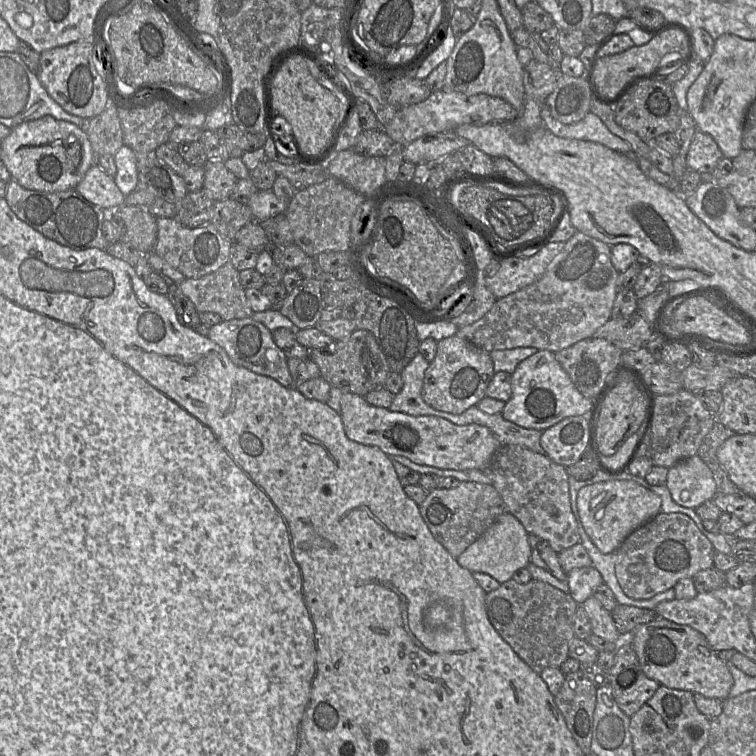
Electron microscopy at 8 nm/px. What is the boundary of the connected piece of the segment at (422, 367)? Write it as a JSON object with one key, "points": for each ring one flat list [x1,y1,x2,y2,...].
{"points":[[417,353,409,364,400,372,402,389,393,398,389,410,411,416,441,416,443,411,429,406,422,398,425,371,430,363,421,353]]}

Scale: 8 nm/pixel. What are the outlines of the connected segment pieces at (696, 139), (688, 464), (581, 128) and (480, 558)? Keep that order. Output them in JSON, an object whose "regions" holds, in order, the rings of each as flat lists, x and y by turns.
{"regions":[[[696,131,687,153,687,168,698,173,712,173,723,153,713,137]],[[697,455,669,467,665,486,676,504,692,509,716,495,713,474]],[[542,104,541,118,544,126,555,136,600,143,623,154,631,152,631,146,625,140,610,132,603,121,591,112,588,112,582,120,576,123,563,124,554,119,549,108]],[[505,512,501,514,475,542,466,548,456,561,458,565,470,573,482,572,488,574,502,584,512,579,513,574,517,570,526,568,530,563,531,552,532,547,528,542,528,532,516,517,509,512]]]}

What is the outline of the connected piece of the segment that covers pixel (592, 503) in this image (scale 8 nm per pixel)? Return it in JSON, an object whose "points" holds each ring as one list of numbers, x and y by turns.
{"points":[[607,480,578,491,577,508,587,535,603,554,616,551,633,531,660,513,661,498,632,480]]}

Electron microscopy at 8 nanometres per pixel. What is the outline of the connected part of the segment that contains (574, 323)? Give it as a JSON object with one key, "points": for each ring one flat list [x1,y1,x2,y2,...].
{"points":[[577,231,536,282,496,299,481,319,459,327,456,335,487,352,517,347,559,352,592,338,611,318,618,274,611,262,611,246]]}

